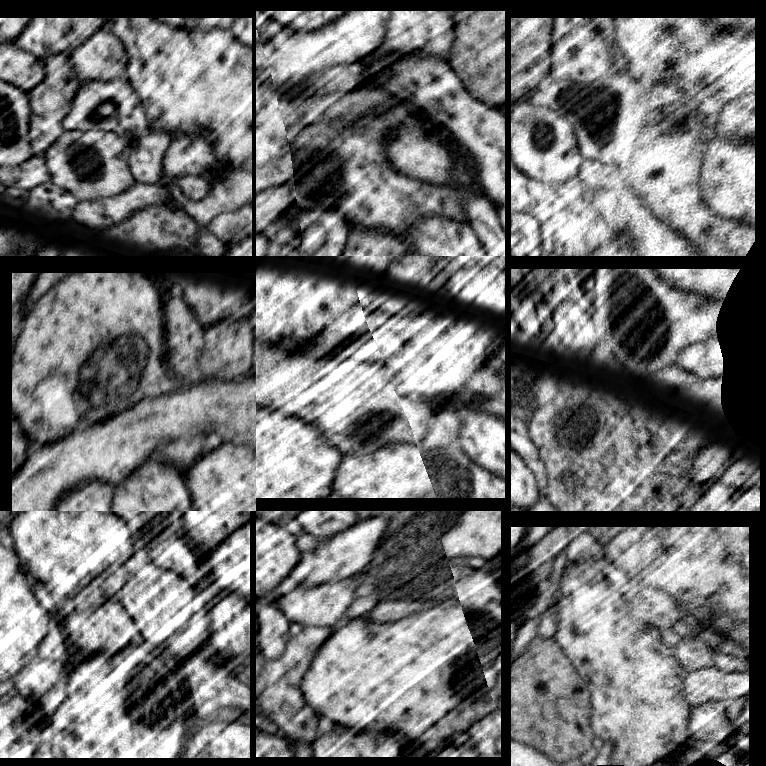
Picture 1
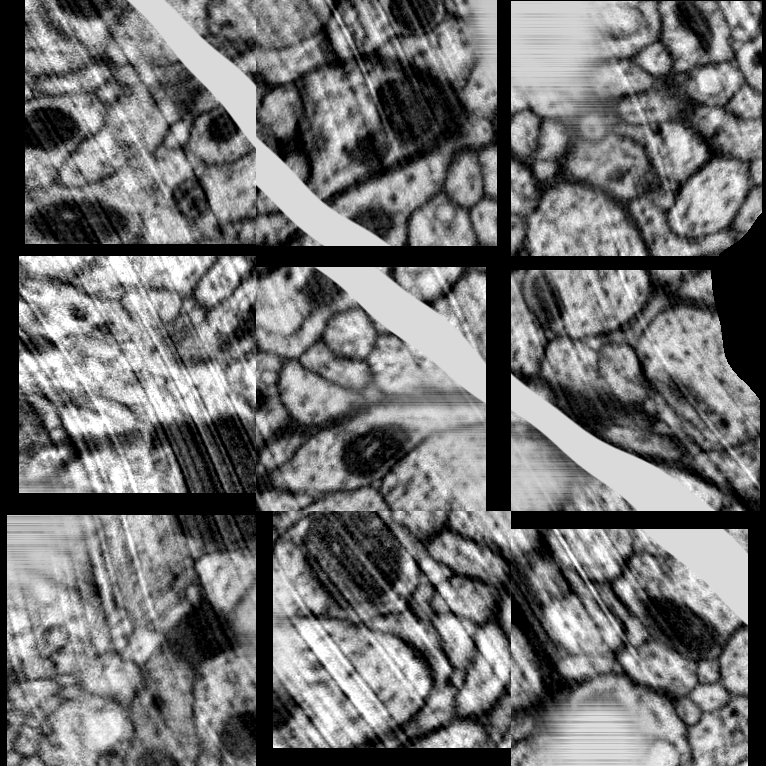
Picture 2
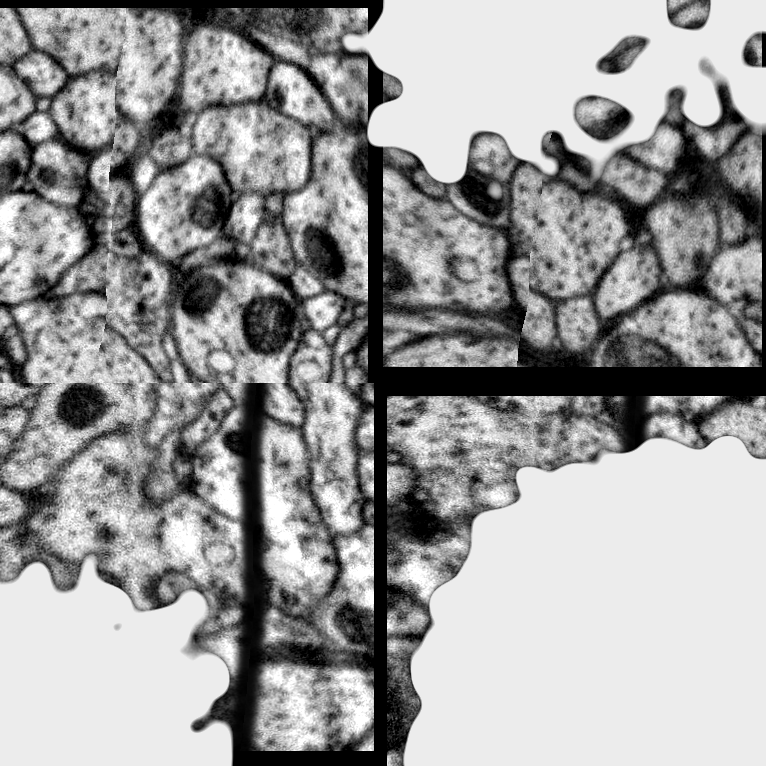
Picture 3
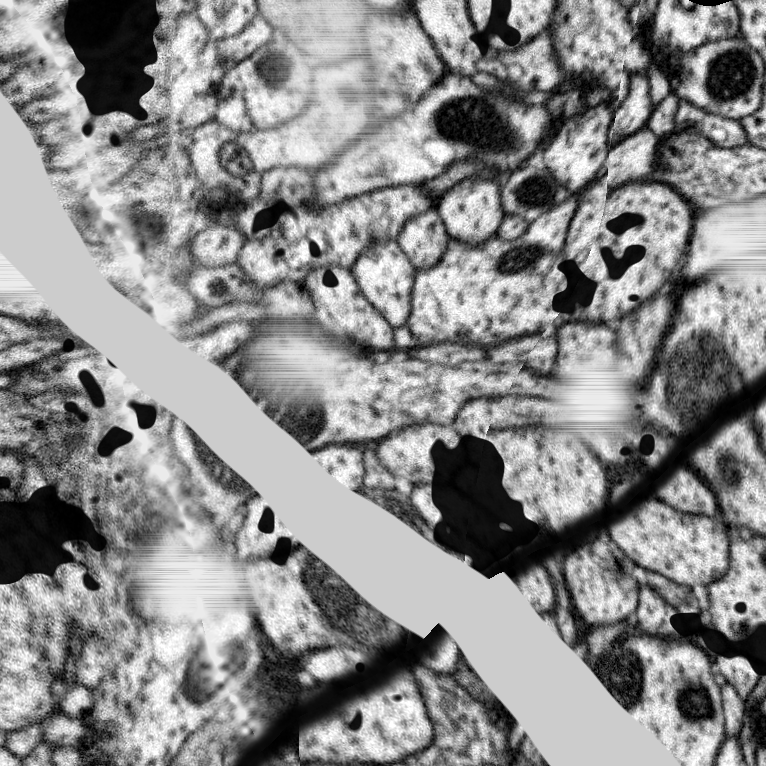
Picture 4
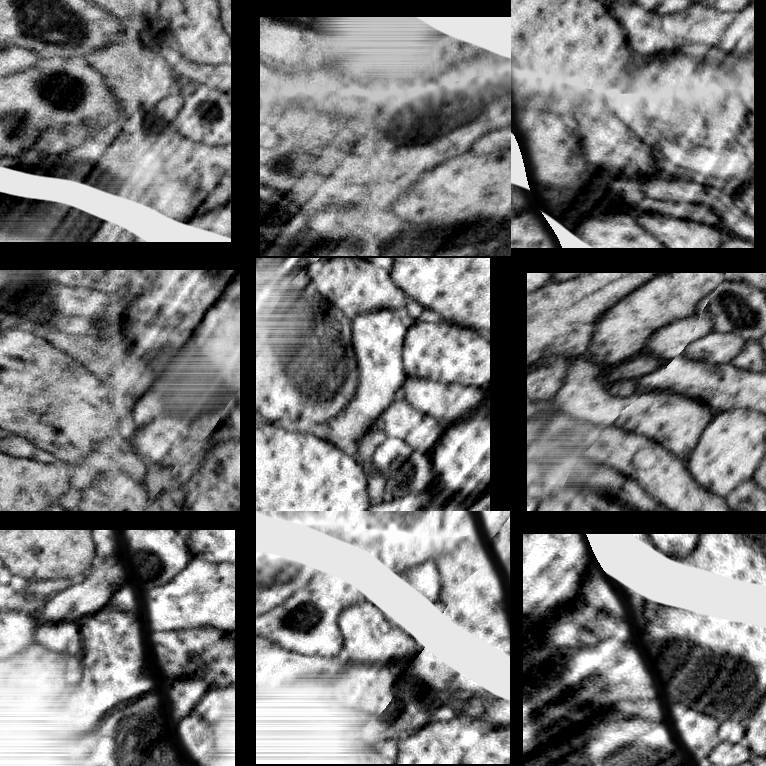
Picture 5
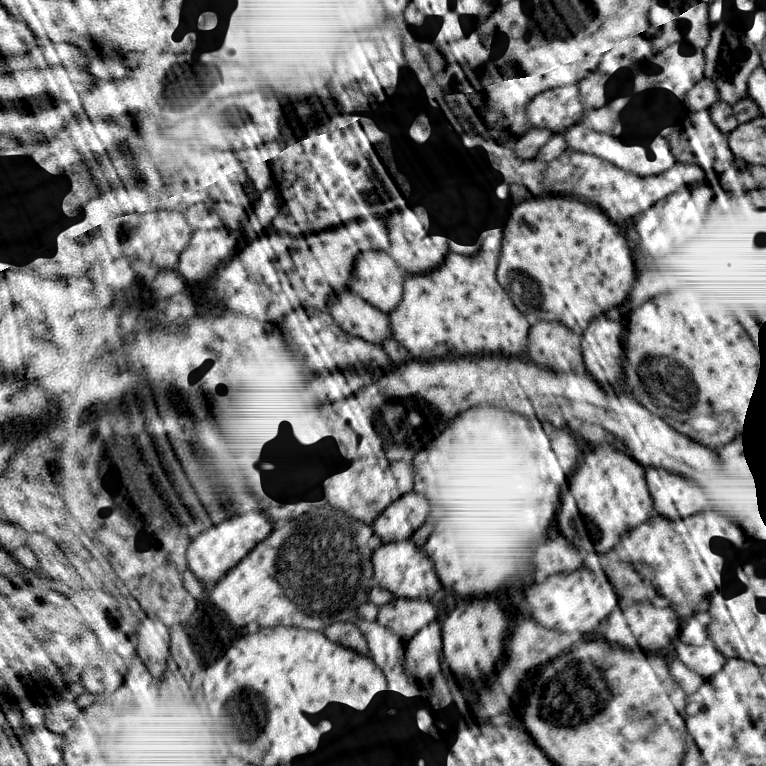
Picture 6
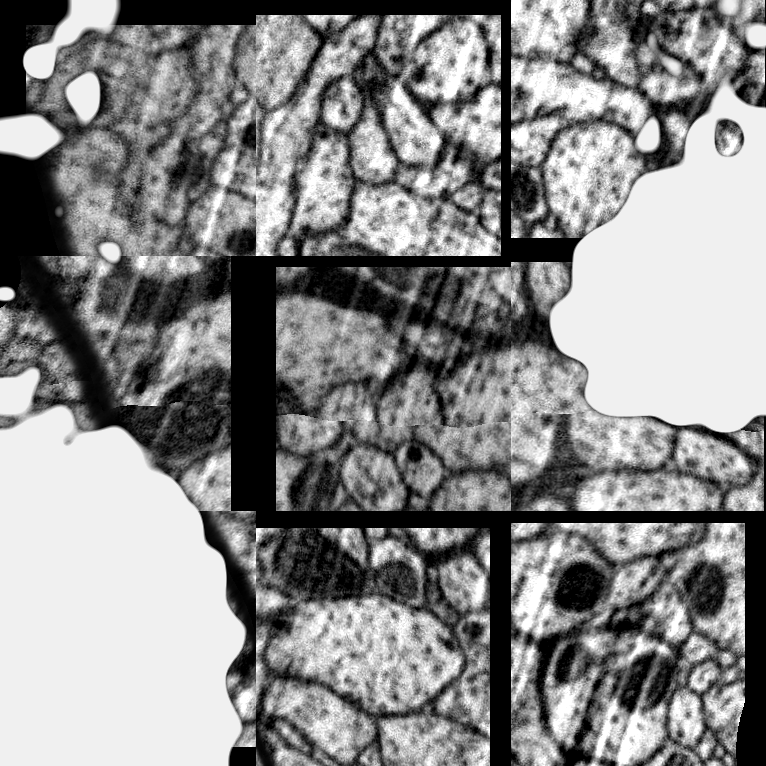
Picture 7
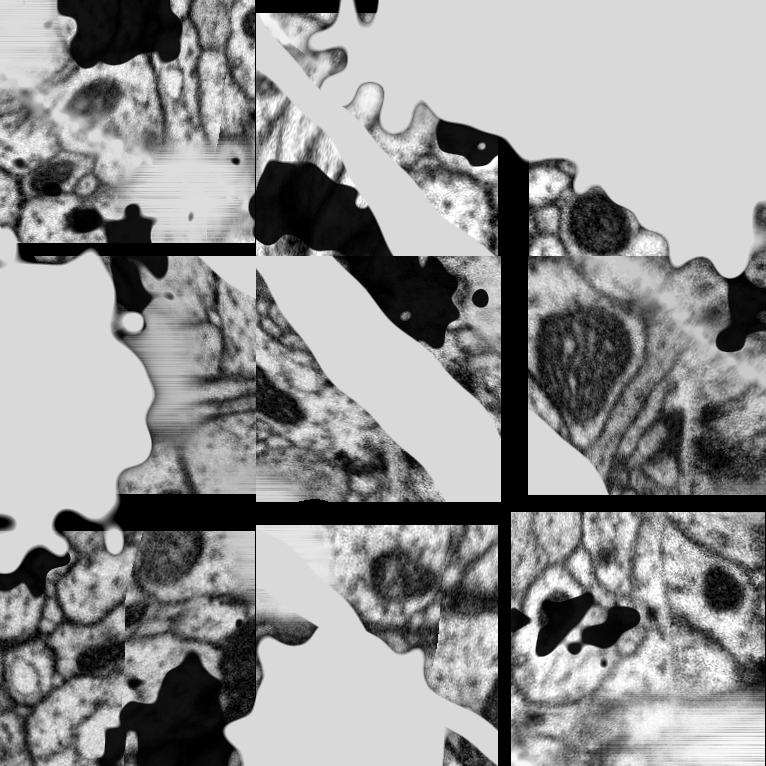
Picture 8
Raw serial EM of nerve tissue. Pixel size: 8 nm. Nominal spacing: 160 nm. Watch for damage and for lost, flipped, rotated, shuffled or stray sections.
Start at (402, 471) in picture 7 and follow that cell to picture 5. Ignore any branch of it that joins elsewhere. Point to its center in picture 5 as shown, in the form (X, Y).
(378, 340)

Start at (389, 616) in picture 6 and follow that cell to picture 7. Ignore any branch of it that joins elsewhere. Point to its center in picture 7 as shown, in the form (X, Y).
(324, 557)

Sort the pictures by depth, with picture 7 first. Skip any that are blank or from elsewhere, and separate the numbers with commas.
7, 3, 8, 4, 1, 6, 2, 5

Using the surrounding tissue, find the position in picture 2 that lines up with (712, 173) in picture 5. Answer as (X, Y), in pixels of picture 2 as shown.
(726, 436)

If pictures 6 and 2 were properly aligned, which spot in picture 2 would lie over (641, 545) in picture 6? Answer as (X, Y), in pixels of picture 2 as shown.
(628, 571)

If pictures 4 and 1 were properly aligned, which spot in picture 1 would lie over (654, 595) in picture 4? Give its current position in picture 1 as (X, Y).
(102, 597)

